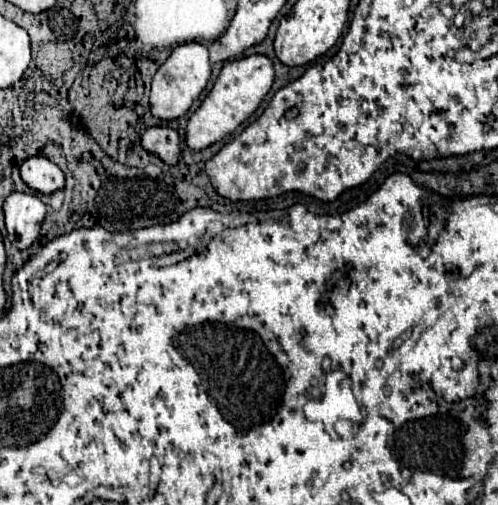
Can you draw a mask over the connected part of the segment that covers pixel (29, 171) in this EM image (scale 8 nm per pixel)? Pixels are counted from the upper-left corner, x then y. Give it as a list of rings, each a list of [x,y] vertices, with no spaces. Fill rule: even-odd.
[[[44,156],[28,158],[20,166],[20,174],[30,188],[42,194],[52,194],[54,190],[64,188],[64,172],[60,170],[60,166],[56,166]]]

